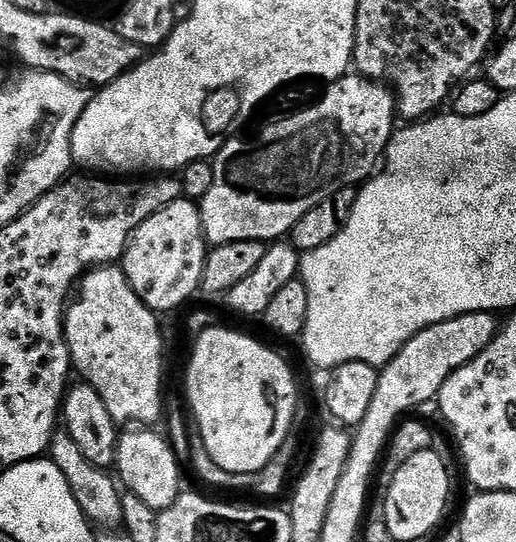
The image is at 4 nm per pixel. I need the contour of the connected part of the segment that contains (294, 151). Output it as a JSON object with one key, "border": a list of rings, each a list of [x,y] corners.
{"border":[[[348,74],[326,85],[323,95],[314,101],[313,110],[307,112],[307,116],[295,116],[295,120],[287,120],[287,124],[279,124],[279,128],[271,128],[271,132],[267,132],[267,136],[263,136],[263,140],[259,140],[259,148],[255,148],[254,154],[250,150],[242,152],[239,149],[238,138],[228,140],[223,149],[216,152],[213,157],[213,163],[211,164],[213,186],[209,186],[209,194],[205,194],[199,204],[199,212],[203,215],[203,235],[207,237],[208,245],[245,242],[246,240],[282,241],[284,237],[291,233],[293,226],[297,226],[297,222],[301,217],[309,214],[309,210],[317,207],[322,200],[331,199],[343,188],[355,188],[364,182],[370,181],[373,173],[380,167],[381,161],[384,159],[387,143],[390,142],[393,129],[396,127],[395,120],[397,121],[395,93],[388,85],[378,80],[369,80],[366,76]]]}

